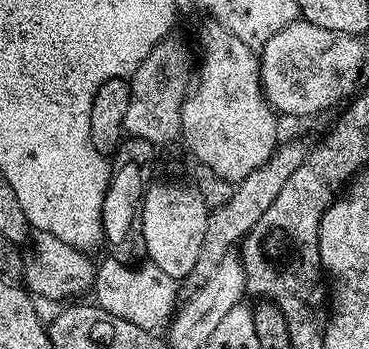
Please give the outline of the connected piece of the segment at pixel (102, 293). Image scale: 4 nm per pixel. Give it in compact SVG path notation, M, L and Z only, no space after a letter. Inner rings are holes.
M107 256L103 265L97 266L97 276L92 288L96 304L112 315L120 315L120 319L128 319L128 323L136 323L136 327L157 330L157 325L165 326L173 318L179 304L179 282L165 271L160 271L152 263L139 263L135 266L120 263L116 258Z

